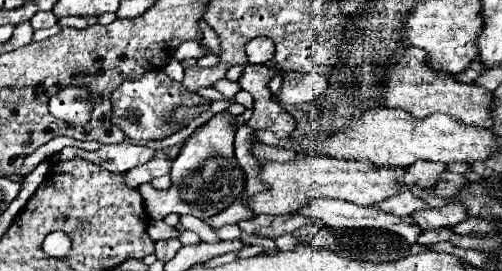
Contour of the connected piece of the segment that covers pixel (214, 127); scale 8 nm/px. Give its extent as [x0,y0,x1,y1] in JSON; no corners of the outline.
[139,111,245,219]

